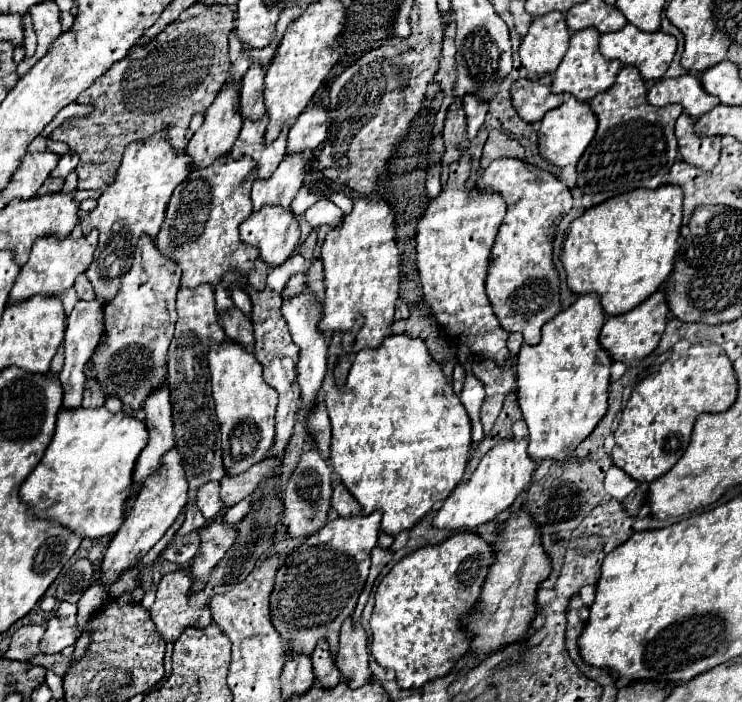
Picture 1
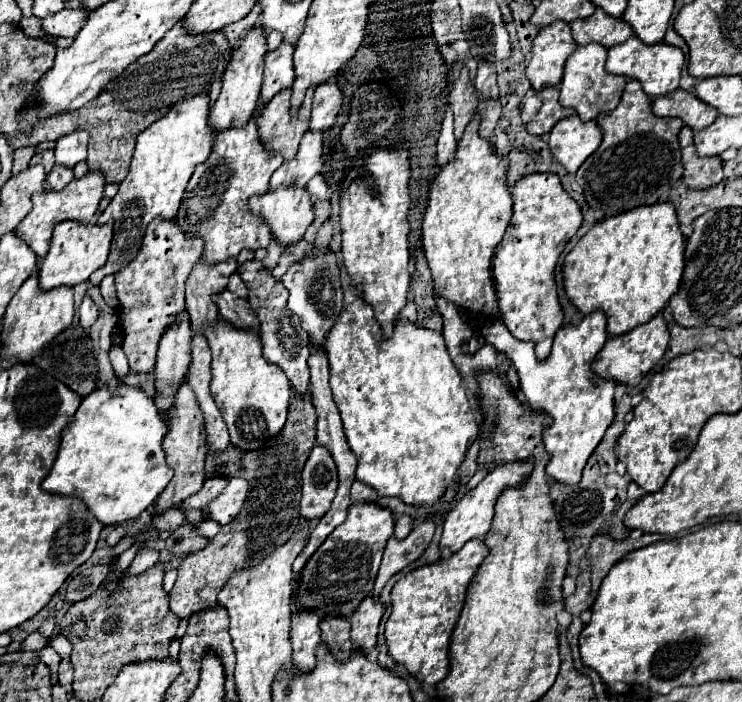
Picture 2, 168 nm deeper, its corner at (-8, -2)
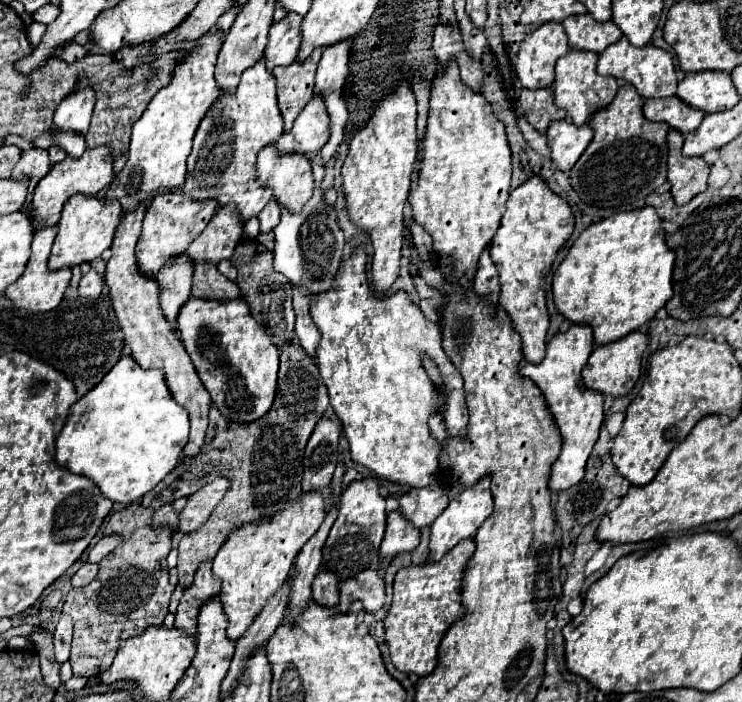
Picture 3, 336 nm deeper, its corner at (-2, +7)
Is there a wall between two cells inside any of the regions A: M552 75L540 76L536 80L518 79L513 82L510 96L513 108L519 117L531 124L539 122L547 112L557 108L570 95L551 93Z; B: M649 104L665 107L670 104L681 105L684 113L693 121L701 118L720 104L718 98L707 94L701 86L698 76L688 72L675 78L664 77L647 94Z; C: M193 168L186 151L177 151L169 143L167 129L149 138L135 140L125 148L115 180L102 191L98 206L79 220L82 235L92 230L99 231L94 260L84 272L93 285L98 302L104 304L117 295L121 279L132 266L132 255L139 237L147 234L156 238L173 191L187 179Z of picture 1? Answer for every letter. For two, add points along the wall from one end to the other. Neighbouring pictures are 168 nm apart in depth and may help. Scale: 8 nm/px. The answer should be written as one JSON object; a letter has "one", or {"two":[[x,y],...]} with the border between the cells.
{"A":"one","B":"one","C":"one"}

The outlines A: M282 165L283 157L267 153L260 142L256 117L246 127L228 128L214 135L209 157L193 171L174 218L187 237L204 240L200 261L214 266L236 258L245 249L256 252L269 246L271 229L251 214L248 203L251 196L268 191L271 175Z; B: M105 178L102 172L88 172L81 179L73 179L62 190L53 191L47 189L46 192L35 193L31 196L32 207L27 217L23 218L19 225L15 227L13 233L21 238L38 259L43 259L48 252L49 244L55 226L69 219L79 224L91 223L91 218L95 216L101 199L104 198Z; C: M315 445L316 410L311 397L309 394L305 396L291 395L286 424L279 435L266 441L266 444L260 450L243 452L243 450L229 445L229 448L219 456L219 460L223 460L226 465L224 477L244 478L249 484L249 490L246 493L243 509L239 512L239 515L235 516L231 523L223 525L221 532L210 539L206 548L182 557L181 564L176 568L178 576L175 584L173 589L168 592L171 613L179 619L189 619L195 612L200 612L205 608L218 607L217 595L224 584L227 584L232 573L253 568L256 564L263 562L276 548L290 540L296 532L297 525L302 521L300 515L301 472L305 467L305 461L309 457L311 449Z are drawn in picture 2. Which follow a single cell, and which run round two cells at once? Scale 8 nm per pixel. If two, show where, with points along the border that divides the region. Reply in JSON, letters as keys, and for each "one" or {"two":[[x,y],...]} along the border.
{"A":"one","B":"one","C":"one"}

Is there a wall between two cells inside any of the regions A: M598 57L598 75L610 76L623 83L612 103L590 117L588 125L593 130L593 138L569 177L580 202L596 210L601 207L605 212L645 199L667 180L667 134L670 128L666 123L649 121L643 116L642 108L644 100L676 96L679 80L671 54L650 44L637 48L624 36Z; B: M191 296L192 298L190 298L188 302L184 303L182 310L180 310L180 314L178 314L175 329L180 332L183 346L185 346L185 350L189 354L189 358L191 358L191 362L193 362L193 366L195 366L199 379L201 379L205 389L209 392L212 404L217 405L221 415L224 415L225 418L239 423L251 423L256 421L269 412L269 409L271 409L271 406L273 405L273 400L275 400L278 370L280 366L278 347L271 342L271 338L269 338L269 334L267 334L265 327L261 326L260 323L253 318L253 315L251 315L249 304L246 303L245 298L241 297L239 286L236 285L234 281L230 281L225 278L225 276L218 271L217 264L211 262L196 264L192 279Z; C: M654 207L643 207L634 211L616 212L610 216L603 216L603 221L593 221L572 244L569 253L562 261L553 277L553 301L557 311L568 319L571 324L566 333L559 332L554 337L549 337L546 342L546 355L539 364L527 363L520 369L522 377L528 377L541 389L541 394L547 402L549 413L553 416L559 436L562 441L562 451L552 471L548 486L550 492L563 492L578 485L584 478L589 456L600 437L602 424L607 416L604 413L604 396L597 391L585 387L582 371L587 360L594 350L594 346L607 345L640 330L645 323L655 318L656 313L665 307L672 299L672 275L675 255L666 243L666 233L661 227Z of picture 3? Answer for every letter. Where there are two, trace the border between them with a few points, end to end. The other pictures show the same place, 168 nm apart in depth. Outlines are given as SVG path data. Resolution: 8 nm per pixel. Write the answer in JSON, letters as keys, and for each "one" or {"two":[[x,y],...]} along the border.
{"A":{"two":[[623,83],[625,81],[628,82],[644,99]]},"B":{"two":[[240,297],[229,300],[202,297],[192,298]]},"C":{"two":[[573,324],[586,325],[592,332],[594,345]]}}

